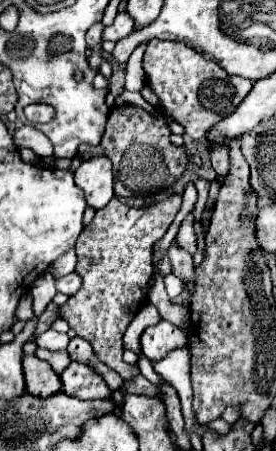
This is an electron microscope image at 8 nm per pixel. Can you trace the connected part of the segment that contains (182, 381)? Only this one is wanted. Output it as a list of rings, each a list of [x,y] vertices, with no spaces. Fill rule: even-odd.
[[[187,346],[175,348],[163,360],[153,362],[153,368],[179,392],[183,414],[185,414],[185,426],[187,426],[187,432],[191,432],[195,414],[191,410],[193,392],[191,392],[191,380],[189,380],[189,350],[187,350]]]

